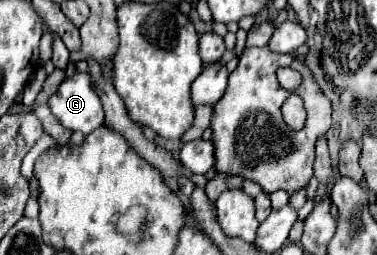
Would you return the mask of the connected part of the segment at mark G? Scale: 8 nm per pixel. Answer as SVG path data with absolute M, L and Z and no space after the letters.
M74 74L66 78L58 92L48 102L52 114L72 132L88 136L104 124L104 108L90 84L88 74Z

